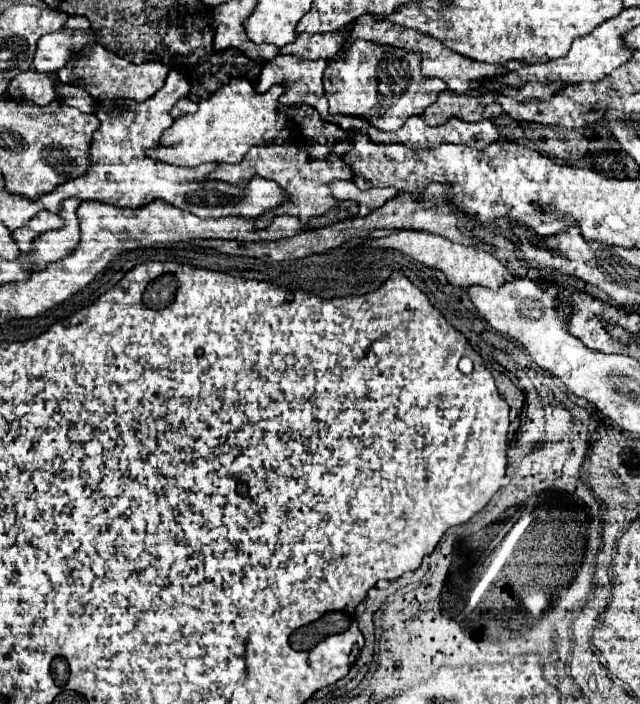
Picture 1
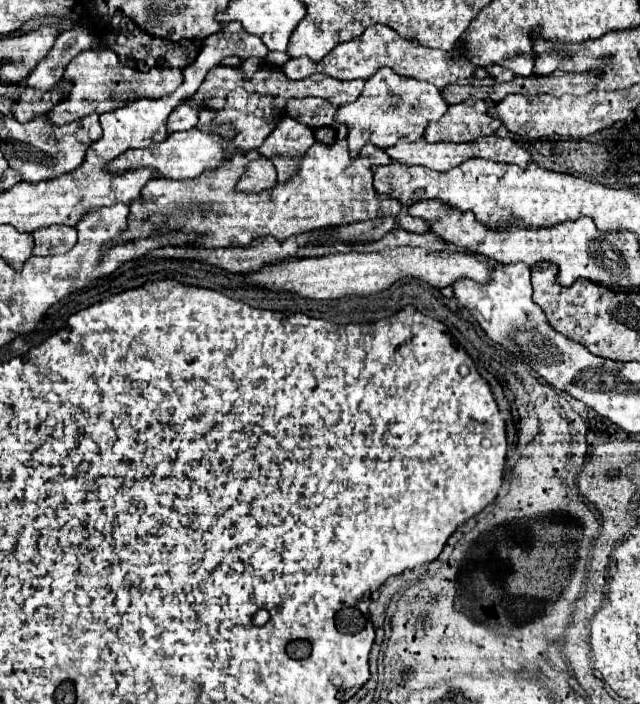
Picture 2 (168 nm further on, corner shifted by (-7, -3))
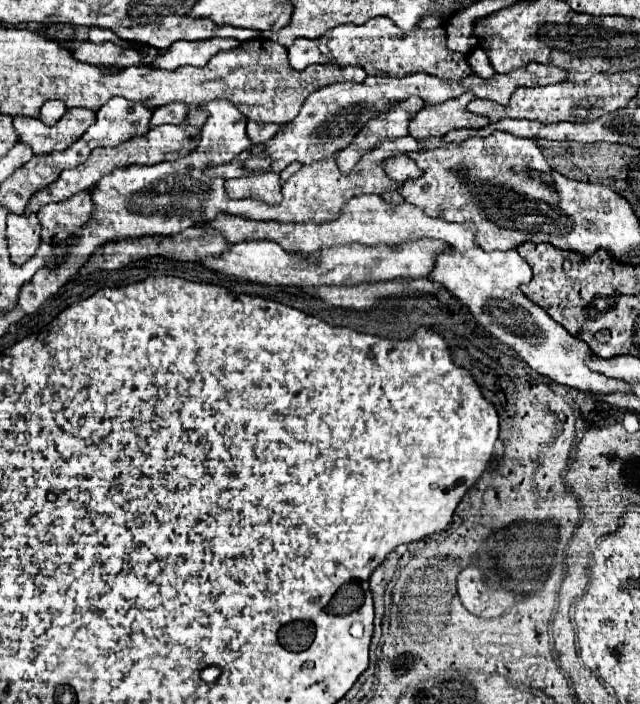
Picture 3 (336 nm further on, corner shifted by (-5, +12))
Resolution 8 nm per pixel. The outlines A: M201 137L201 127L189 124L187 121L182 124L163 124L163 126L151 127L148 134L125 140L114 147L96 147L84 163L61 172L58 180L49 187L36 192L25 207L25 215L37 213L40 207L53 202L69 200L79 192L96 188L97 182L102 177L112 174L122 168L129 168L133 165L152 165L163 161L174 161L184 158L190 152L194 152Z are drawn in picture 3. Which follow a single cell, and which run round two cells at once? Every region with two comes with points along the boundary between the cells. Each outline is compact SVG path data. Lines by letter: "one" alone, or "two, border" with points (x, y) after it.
A: one

